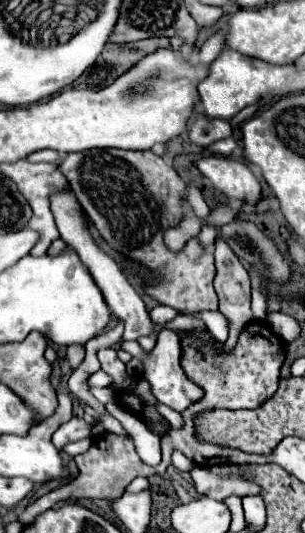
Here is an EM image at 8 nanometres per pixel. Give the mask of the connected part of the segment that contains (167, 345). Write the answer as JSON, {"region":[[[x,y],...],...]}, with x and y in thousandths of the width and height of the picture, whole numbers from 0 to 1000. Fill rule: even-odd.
{"region":[[[531,619],[521,625],[511,640],[511,649],[489,660],[469,660],[449,640],[410,640],[397,653],[423,660],[436,670],[459,672],[469,683],[466,704],[485,720],[492,720],[492,735],[505,739],[505,747],[584,773],[610,769],[623,758],[662,750],[669,735],[656,724],[643,724],[616,705],[603,700],[597,687],[590,687],[590,653],[584,653],[584,630],[570,630],[564,619]]]}

